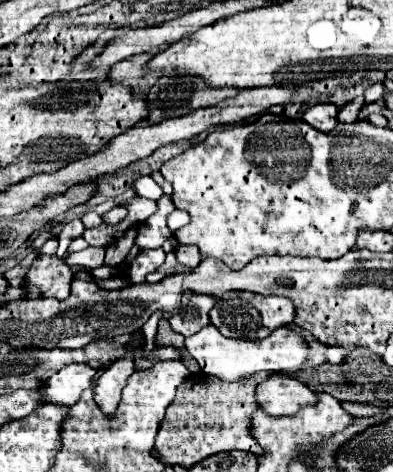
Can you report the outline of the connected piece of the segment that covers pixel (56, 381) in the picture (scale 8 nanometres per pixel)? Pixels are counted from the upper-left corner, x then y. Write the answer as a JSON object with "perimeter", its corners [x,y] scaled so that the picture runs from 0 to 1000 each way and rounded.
{"perimeter":[[[183,769],[158,778],[142,794],[122,803],[112,820],[102,820],[102,854],[132,854],[132,858],[158,858],[158,862],[183,862],[214,824],[234,816],[244,782],[214,769]]]}

